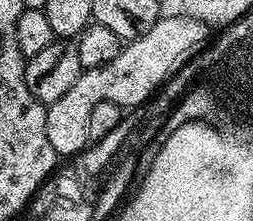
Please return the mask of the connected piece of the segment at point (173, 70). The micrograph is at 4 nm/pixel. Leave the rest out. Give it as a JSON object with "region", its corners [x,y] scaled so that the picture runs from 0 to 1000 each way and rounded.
{"region":[[[644,72],[593,131],[577,131],[577,149],[502,181],[451,276],[419,276],[419,294],[399,303],[320,317],[308,367],[277,385],[277,407],[182,484],[182,620],[198,620],[198,656],[213,656],[225,706],[312,706],[352,661],[340,566],[356,566],[356,493],[372,493],[372,475],[403,475],[403,457],[451,457],[451,475],[518,493],[549,466],[581,471],[668,357],[810,226],[826,190],[822,145],[826,113],[775,86]]]}

